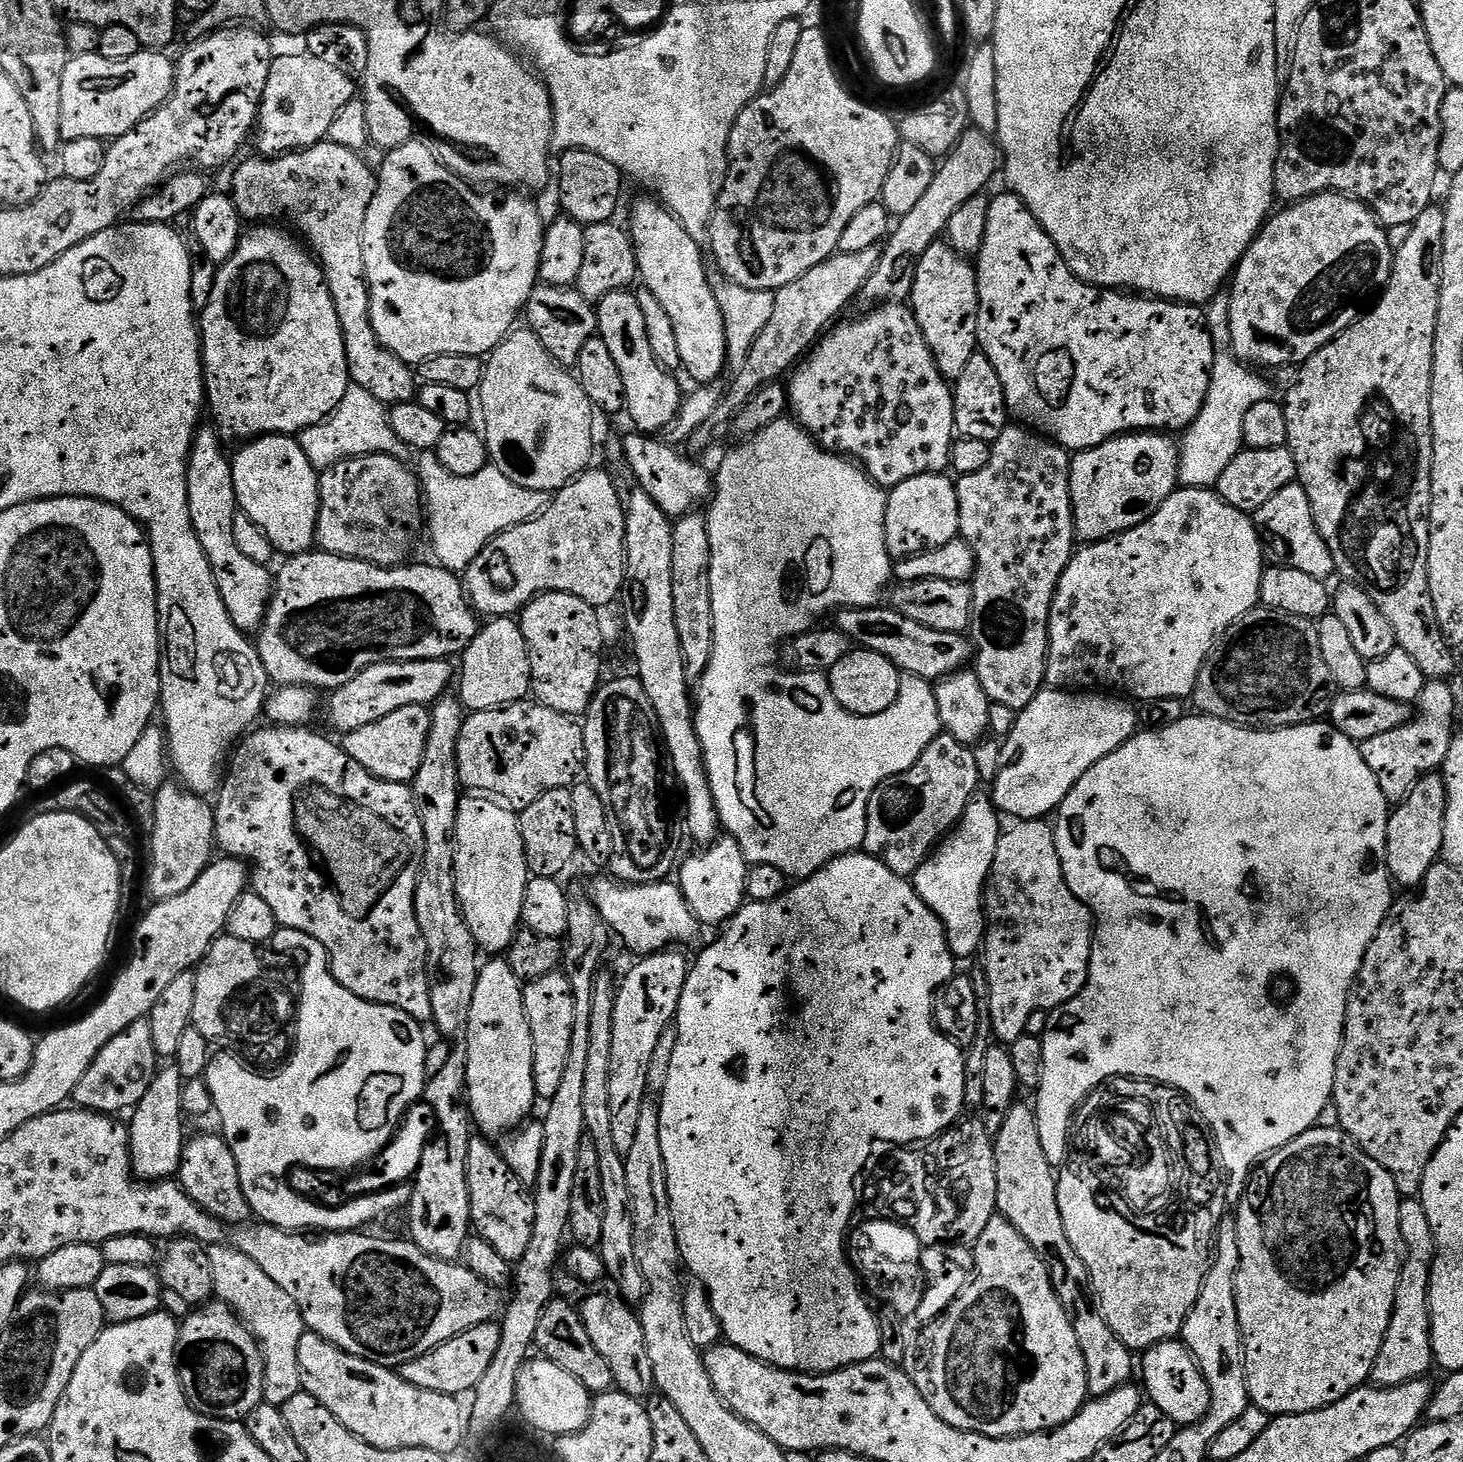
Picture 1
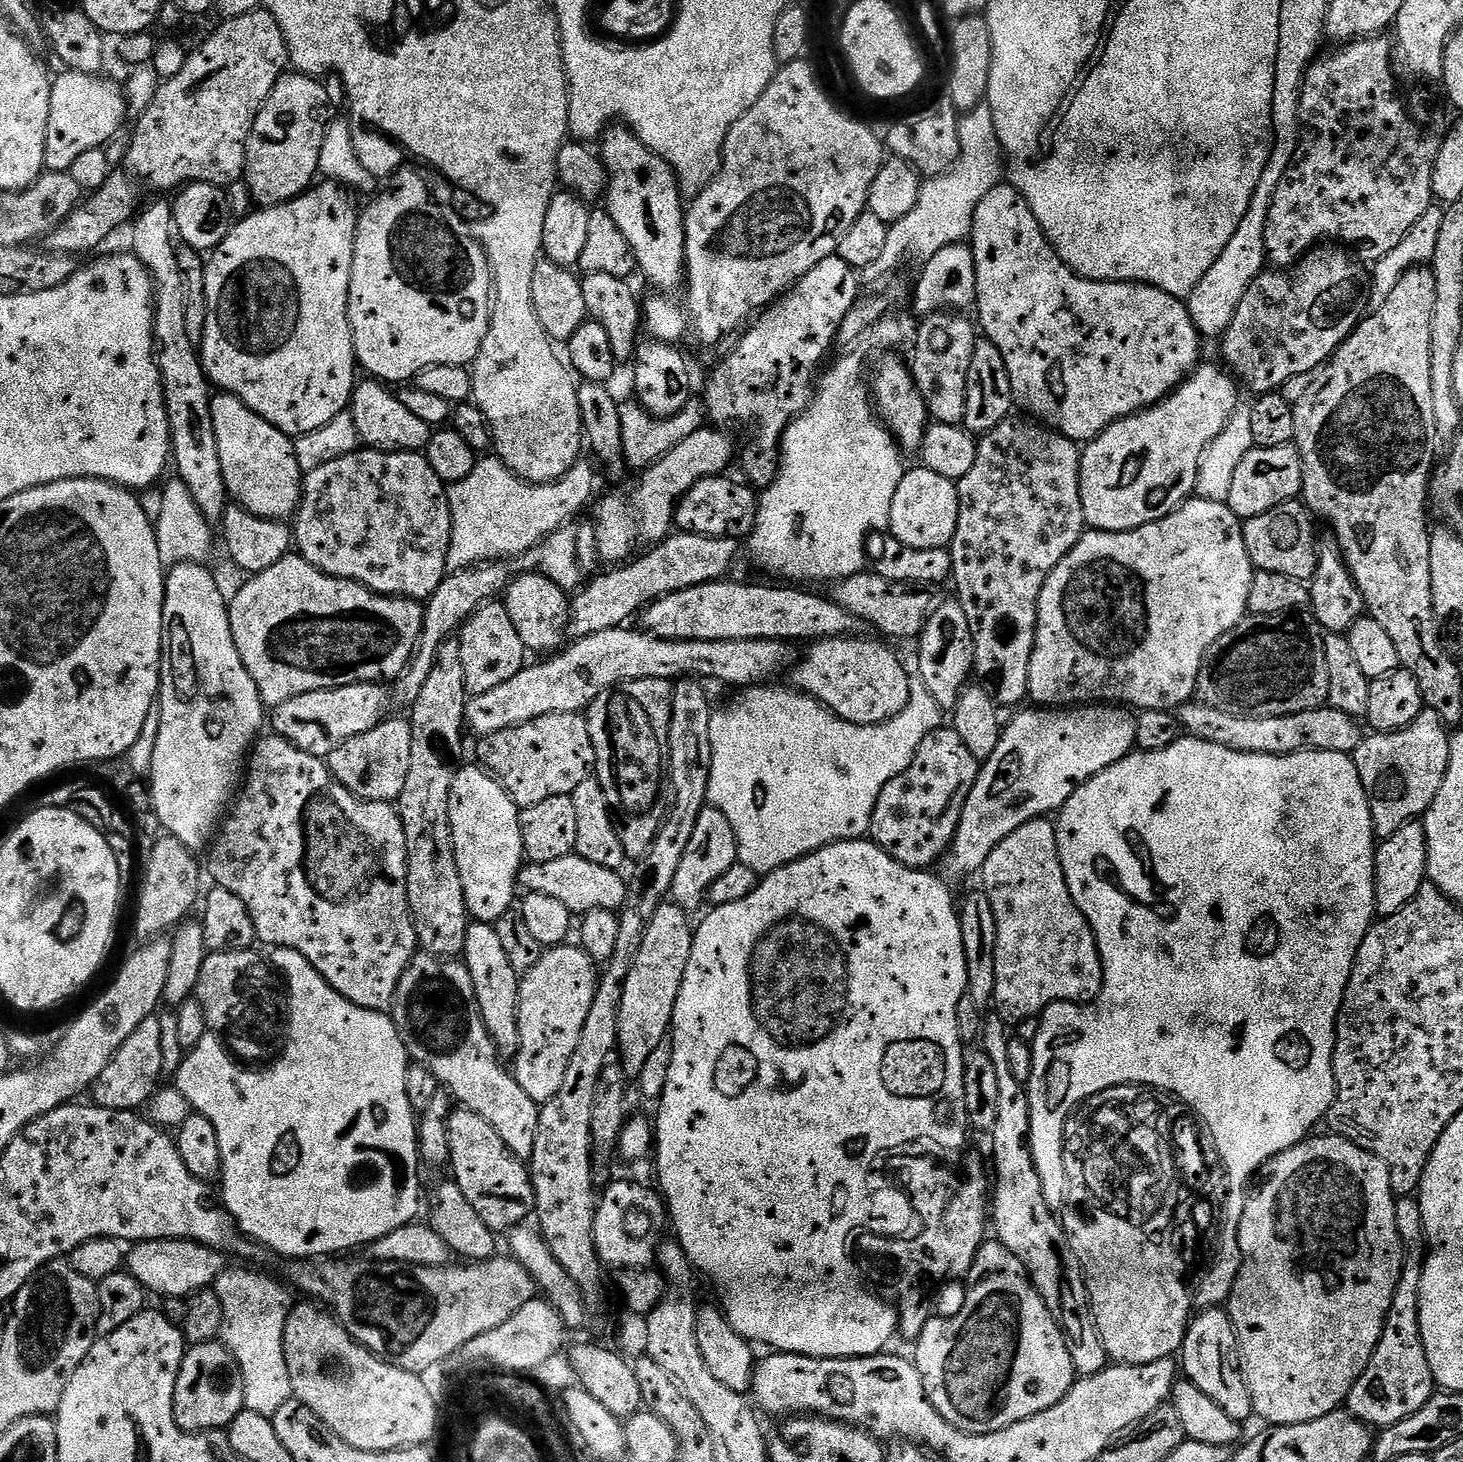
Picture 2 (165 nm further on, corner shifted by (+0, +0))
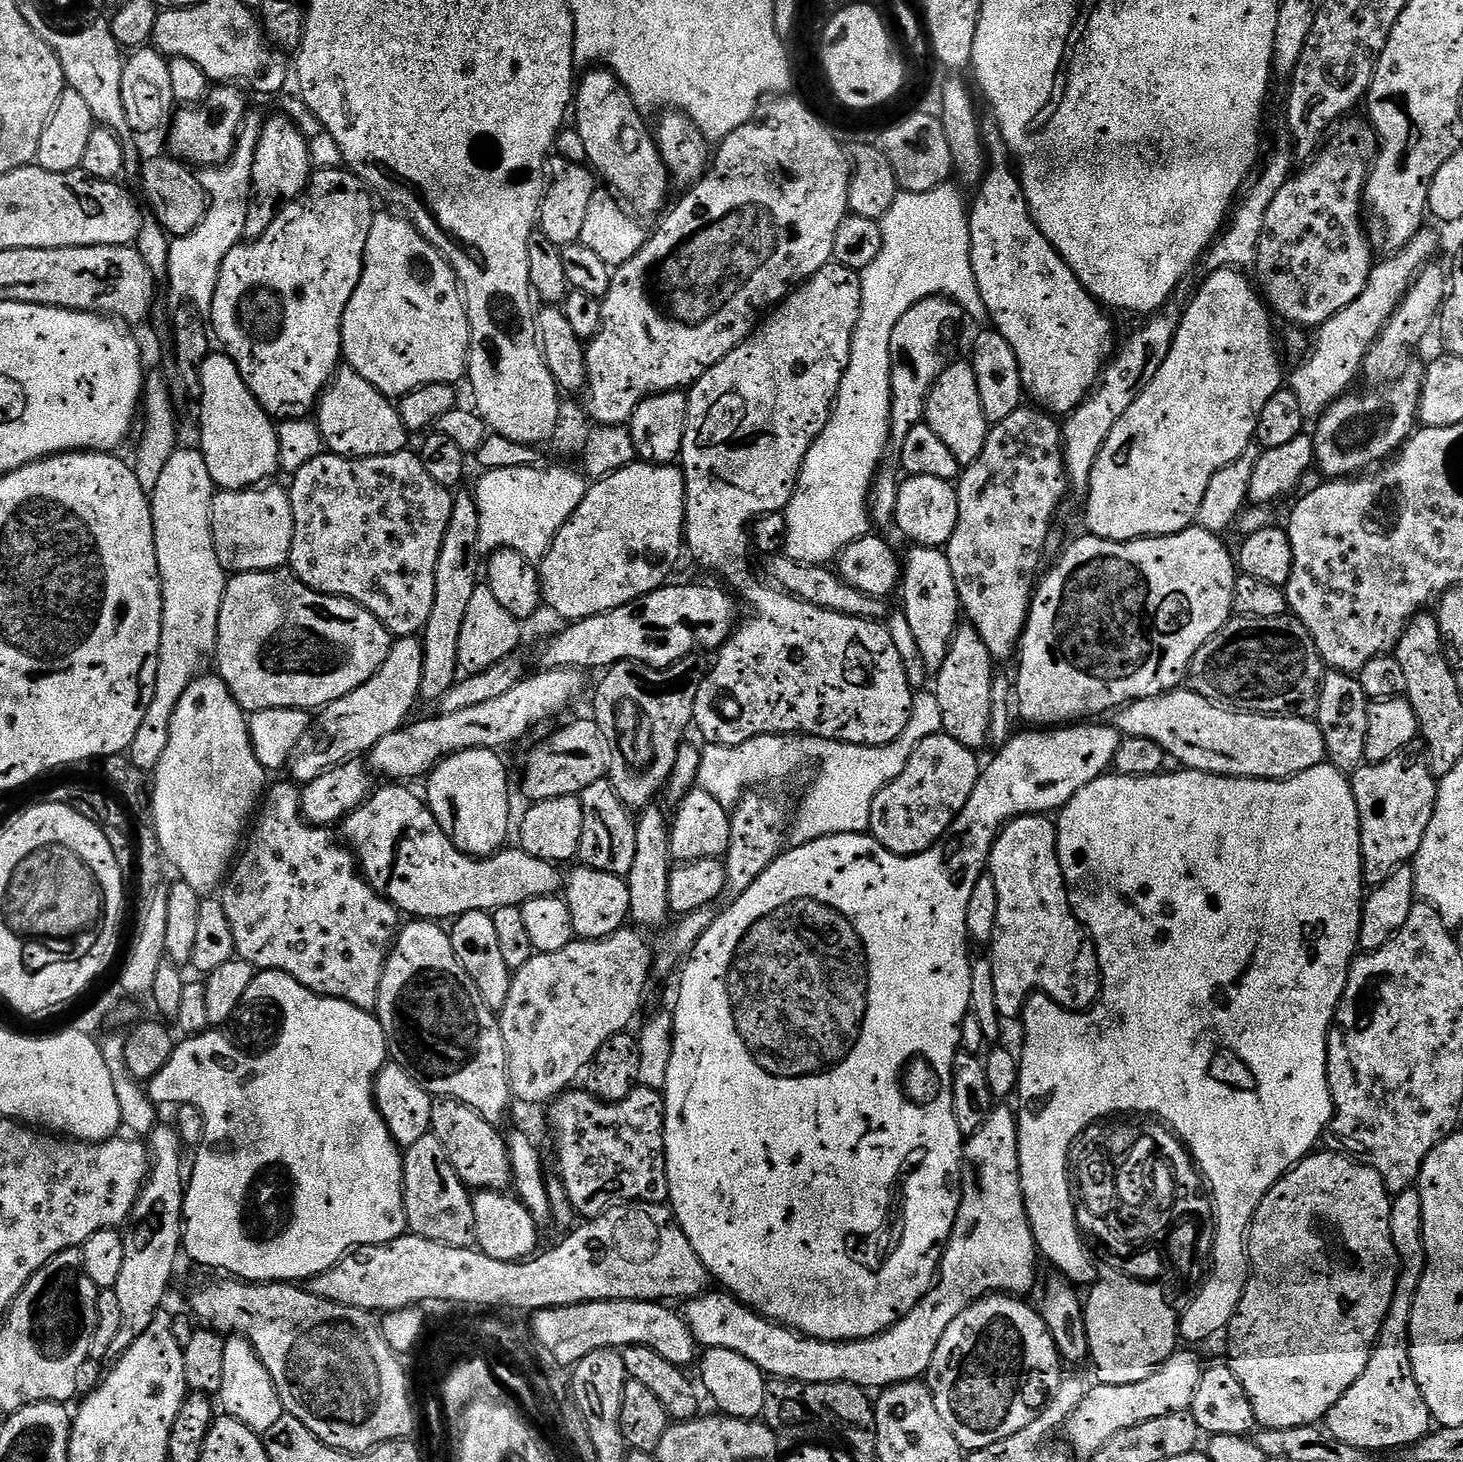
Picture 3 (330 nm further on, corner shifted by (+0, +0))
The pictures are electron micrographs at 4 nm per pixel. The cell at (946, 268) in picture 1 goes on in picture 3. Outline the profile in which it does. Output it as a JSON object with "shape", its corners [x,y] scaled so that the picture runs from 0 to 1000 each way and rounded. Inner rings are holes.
{"shape":[[[661,246],[652,247],[640,257],[632,278],[631,289],[634,290],[636,294],[641,297],[641,300],[644,300],[645,304],[652,310],[652,313],[655,313],[656,318],[664,317],[666,313],[671,311],[671,305],[674,305],[677,291],[671,280],[668,259]]]}

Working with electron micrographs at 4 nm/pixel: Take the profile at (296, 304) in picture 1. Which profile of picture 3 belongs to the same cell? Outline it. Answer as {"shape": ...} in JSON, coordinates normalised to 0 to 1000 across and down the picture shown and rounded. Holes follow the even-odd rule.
{"shape":[[[219,115],[214,117],[209,133],[200,137],[190,146],[187,152],[185,152],[185,157],[175,164],[170,164],[160,168],[157,174],[154,174],[154,179],[152,179],[152,185],[149,189],[149,198],[146,198],[146,207],[144,214],[144,224],[147,232],[150,232],[152,243],[156,244],[163,250],[168,264],[171,264],[171,269],[176,272],[176,275],[189,288],[207,287],[215,280],[219,269],[224,265],[231,254],[234,246],[234,217],[239,207],[239,201],[245,196],[249,184],[249,172],[250,163],[253,163],[253,155],[256,147],[254,134],[252,132],[252,127],[240,116],[233,115]]]}

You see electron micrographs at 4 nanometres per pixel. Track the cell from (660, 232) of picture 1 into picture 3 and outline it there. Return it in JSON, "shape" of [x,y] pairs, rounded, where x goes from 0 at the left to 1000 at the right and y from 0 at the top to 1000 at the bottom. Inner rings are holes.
{"shape":[[[407,45],[400,49],[402,50],[397,55],[396,53],[392,60],[392,87],[398,92],[398,98],[401,99],[401,111],[412,122],[414,120],[419,126],[418,128],[430,140],[433,140],[431,142],[435,146],[450,144],[454,139],[457,139],[458,118],[451,107],[446,91],[437,80],[440,79],[438,75],[433,70],[428,59],[425,59],[416,47]]]}

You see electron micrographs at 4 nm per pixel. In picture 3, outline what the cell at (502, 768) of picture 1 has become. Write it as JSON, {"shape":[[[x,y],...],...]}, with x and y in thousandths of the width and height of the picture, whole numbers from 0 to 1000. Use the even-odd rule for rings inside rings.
{"shape":[[[407,492],[394,492],[381,499],[375,506],[370,507],[362,516],[358,523],[358,542],[364,549],[396,544],[401,538],[406,538],[406,535],[415,531],[416,521],[416,509]]]}

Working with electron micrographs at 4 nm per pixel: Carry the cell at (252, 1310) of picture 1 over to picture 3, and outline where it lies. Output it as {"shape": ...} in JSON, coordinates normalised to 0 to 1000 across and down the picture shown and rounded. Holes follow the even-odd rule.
{"shape":[[[158,913],[153,919],[152,930],[152,948],[149,953],[152,964],[155,968],[166,973],[176,980],[182,980],[194,968],[194,959],[189,953],[189,946],[185,943],[184,938],[178,932],[169,915]]]}

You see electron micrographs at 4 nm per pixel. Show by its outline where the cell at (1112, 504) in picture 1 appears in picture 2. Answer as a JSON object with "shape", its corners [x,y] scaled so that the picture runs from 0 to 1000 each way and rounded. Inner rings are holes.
{"shape":[[[818,251],[792,276],[763,287],[748,301],[743,302],[738,310],[738,343],[744,362],[772,364],[780,361],[797,354],[817,337],[822,311],[846,278],[846,261],[839,254],[823,251]]]}

